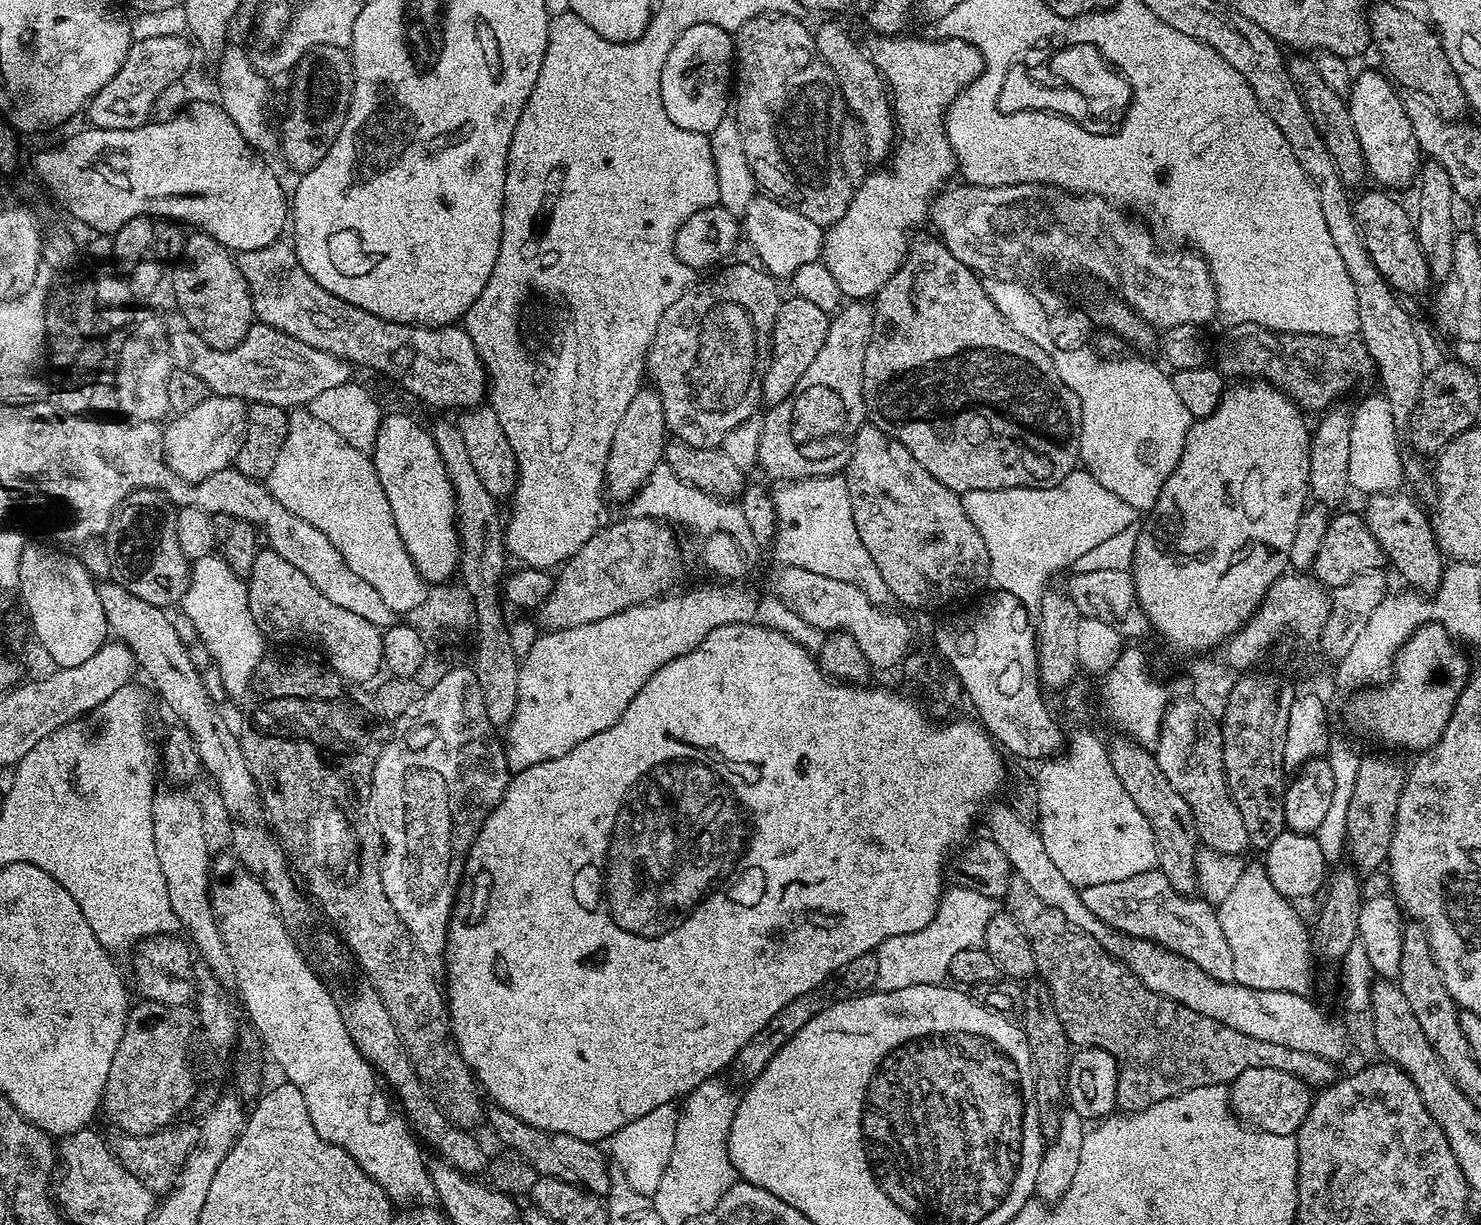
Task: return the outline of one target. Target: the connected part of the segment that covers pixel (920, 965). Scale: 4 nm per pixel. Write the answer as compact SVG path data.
M959 886L945 887L934 918L914 934L886 938L874 953L878 962L875 991L906 990L906 986L944 984L949 979L948 967L958 950L983 945L986 925L998 910L997 901L976 890Z

